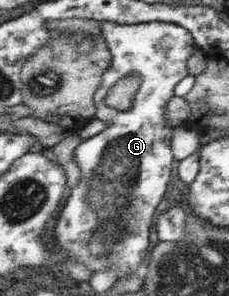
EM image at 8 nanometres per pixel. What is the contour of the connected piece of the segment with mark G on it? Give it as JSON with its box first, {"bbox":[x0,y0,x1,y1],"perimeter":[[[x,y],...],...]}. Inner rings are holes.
{"bbox":[53,21,199,277],"perimeter":[[[100,21],[102,35],[112,55],[112,65],[105,71],[103,80],[93,96],[96,111],[94,118],[107,123],[107,128],[100,134],[80,142],[73,151],[73,158],[82,173],[82,179],[70,189],[65,206],[54,222],[53,239],[60,265],[66,266],[73,258],[83,261],[92,272],[113,268],[119,277],[143,271],[149,252],[149,231],[157,214],[163,209],[163,195],[171,180],[173,156],[171,135],[173,126],[165,118],[167,101],[174,96],[174,89],[179,81],[188,76],[186,67],[191,54],[199,47],[191,33],[182,25],[150,21],[147,23],[119,24],[113,21]],[[129,75],[141,75],[141,85],[133,97],[132,106],[126,111],[118,111],[105,103],[109,88],[117,80]]]}

